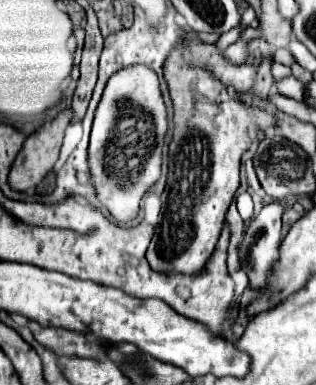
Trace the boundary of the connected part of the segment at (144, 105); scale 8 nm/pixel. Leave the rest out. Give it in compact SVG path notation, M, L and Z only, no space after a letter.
M126 66L114 72L96 108L88 166L100 204L118 224L128 224L138 216L140 200L160 180L166 132L168 110L162 98L158 74L148 66Z

